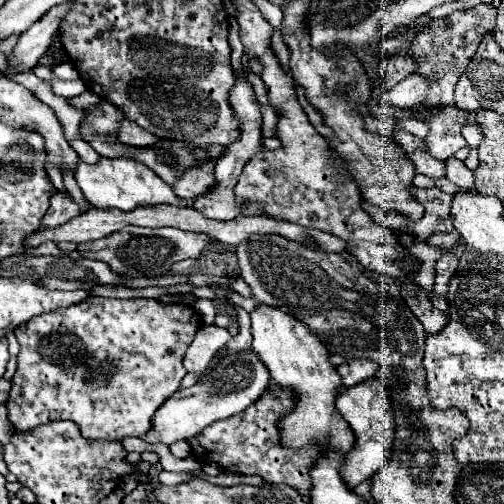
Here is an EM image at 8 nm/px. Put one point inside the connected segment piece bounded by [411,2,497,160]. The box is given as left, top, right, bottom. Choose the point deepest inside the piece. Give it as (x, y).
(441, 52)

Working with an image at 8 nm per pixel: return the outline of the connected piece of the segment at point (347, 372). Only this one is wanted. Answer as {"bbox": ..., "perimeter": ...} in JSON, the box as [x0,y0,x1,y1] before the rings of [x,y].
{"bbox":[339,360,379,388],"perimeter":[[[351,360],[351,362],[343,362],[339,366],[339,374],[341,378],[345,378],[343,382],[343,388],[349,388],[349,386],[355,386],[371,376],[377,374],[377,368],[379,364],[373,364],[373,360]]]}

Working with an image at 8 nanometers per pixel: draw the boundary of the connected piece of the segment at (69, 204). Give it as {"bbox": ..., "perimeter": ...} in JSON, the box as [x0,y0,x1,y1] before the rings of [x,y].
{"bbox":[41,190,81,226],"perimeter":[[[57,190],[51,196],[51,206],[49,206],[49,212],[41,220],[41,226],[59,226],[67,222],[69,218],[77,216],[79,212],[81,212],[81,206],[71,198],[71,194]]]}

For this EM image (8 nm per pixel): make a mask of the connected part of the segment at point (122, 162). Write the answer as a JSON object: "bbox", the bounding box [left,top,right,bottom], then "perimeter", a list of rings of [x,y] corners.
{"bbox":[75,158,189,210],"perimeter":[[[79,158],[75,168],[75,180],[83,196],[97,208],[119,208],[119,210],[135,210],[139,206],[151,204],[173,204],[173,206],[189,206],[189,200],[177,200],[169,184],[165,184],[151,168],[133,160],[133,158],[99,158],[95,164],[87,164]]]}

